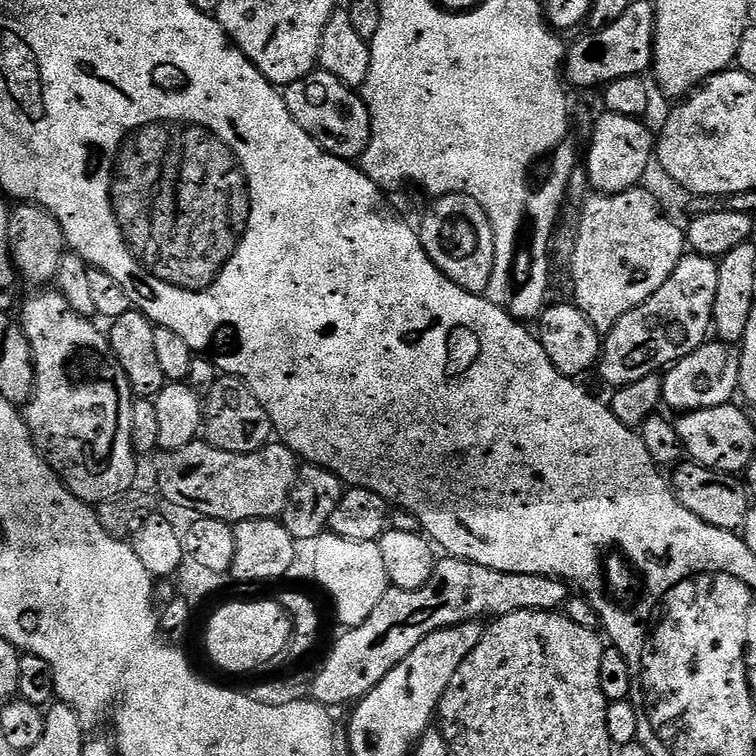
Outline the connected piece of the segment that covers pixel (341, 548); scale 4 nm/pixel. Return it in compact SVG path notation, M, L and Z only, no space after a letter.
M329 530L315 541L314 548L316 553L312 556L312 568L316 571L317 582L332 599L337 618L344 623L345 629L362 626L362 622L374 614L374 606L382 602L390 587L379 543L350 542L346 538L338 538Z

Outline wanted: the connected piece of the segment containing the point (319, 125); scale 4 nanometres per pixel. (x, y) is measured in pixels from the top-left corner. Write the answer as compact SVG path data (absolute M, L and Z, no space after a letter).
M314 70L298 82L283 89L284 101L290 114L306 130L306 134L317 136L320 147L331 156L349 162L359 161L370 146L372 119L363 95L357 89L346 86L334 74Z

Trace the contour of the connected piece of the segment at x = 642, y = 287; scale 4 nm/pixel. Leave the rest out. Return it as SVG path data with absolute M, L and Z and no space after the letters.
M643 186L628 192L596 194L582 205L584 213L572 248L571 299L601 334L607 334L622 314L642 306L686 255L685 229L664 216L660 208L661 201Z

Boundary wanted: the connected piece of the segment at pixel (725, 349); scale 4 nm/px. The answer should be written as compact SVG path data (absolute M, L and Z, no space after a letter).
M706 342L694 354L686 354L679 362L663 373L663 403L669 404L676 414L697 412L729 403L737 395L740 386L739 347L723 342Z

